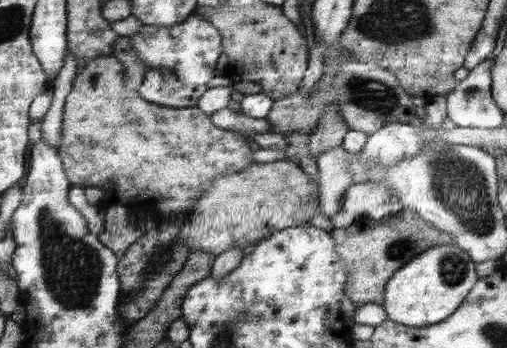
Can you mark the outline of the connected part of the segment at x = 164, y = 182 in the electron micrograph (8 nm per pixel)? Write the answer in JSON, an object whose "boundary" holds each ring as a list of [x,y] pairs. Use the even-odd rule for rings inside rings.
{"boundary":[[[102,56],[93,61],[89,61],[81,73],[77,74],[73,81],[72,92],[66,97],[66,104],[64,105],[63,115],[64,120],[62,123],[62,140],[58,152],[60,153],[64,167],[67,170],[67,175],[71,180],[73,186],[79,188],[97,187],[103,192],[103,198],[100,204],[95,207],[107,210],[109,205],[124,205],[130,206],[130,202],[138,201],[143,203],[143,206],[148,206],[154,213],[161,215],[171,215],[180,211],[189,211],[199,198],[202,197],[203,191],[207,190],[210,186],[209,183],[214,181],[215,178],[221,176],[228,176],[239,173],[241,170],[246,169],[247,166],[252,164],[252,152],[249,144],[244,136],[233,131],[223,131],[219,127],[212,125],[209,116],[197,107],[187,107],[183,109],[175,109],[173,107],[159,107],[153,103],[147,103],[147,100],[141,99],[136,90],[127,89],[126,81],[123,79],[123,67],[119,60],[114,59],[112,56]]]}

